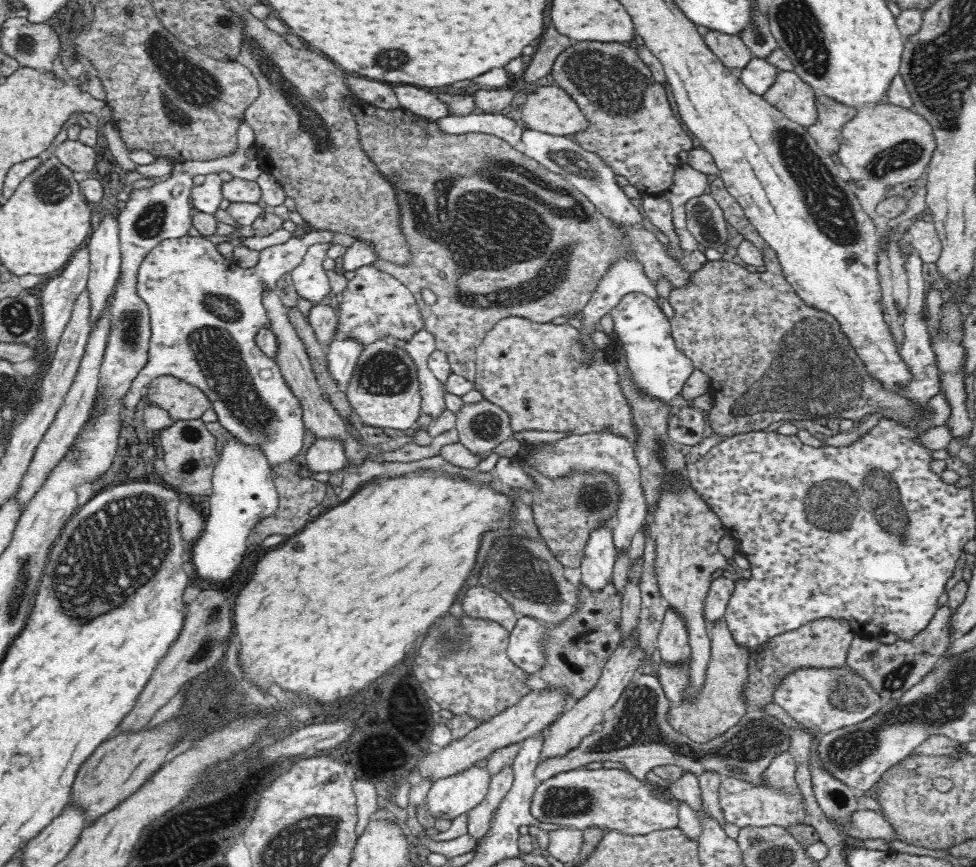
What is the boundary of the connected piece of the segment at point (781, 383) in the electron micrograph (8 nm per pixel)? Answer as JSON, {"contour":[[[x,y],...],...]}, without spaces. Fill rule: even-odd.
{"contour":[[[774,250],[769,251],[769,256],[767,259],[767,266],[764,272],[749,272],[746,267],[729,261],[706,261],[702,267],[688,276],[688,282],[684,286],[678,286],[678,288],[673,288],[667,301],[672,305],[672,311],[674,311],[674,316],[670,319],[672,326],[672,335],[675,340],[676,347],[685,355],[688,356],[689,360],[692,360],[695,368],[702,370],[709,376],[711,380],[710,393],[712,400],[714,401],[710,410],[708,410],[708,424],[712,428],[712,433],[724,437],[728,437],[746,434],[749,432],[764,431],[764,429],[772,422],[778,422],[780,420],[787,421],[797,421],[797,420],[812,420],[813,418],[833,418],[833,417],[843,417],[848,420],[859,421],[864,420],[864,416],[872,414],[873,412],[879,412],[884,416],[892,416],[895,420],[899,420],[902,424],[907,424],[907,426],[917,426],[917,428],[929,429],[933,426],[942,426],[950,418],[952,414],[952,407],[950,406],[950,401],[946,399],[946,395],[941,393],[940,395],[934,396],[927,406],[931,408],[933,412],[933,417],[931,419],[924,419],[923,421],[918,421],[914,414],[916,414],[916,409],[914,405],[908,400],[898,396],[896,392],[887,392],[882,386],[880,381],[876,381],[874,377],[867,371],[866,365],[862,363],[862,360],[856,351],[854,351],[854,346],[850,343],[850,340],[840,329],[840,324],[832,317],[828,315],[827,312],[823,310],[818,310],[809,304],[806,304],[800,295],[793,289],[793,286],[786,280],[784,276],[783,269],[777,258],[777,252]]]}

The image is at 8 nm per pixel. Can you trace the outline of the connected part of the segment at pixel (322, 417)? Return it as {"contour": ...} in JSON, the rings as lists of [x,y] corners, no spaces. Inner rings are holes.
{"contour":[[[264,286],[262,305],[266,309],[267,322],[270,323],[271,327],[270,330],[276,336],[278,343],[274,360],[278,364],[278,367],[280,367],[280,374],[282,374],[286,385],[290,388],[294,396],[296,396],[300,407],[302,407],[302,420],[304,421],[305,428],[309,428],[318,439],[326,438],[326,436],[343,438],[348,461],[352,461],[352,463],[364,461],[368,454],[372,453],[371,447],[366,443],[360,444],[350,437],[350,434],[348,434],[344,427],[341,414],[332,406],[332,403],[328,403],[328,400],[324,398],[303,340],[298,337],[298,332],[294,329],[292,320],[288,315],[288,309],[284,307],[282,301],[280,301],[280,297],[276,295],[274,288]]]}

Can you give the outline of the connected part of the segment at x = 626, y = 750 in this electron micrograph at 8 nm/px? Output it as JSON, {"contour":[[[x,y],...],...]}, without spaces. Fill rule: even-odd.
{"contour":[[[639,674],[626,690],[620,700],[613,706],[614,717],[603,722],[598,734],[584,736],[578,746],[564,753],[564,756],[552,756],[540,760],[534,770],[534,777],[540,782],[548,780],[560,772],[584,768],[590,762],[622,762],[638,779],[646,781],[646,773],[664,764],[680,766],[684,773],[699,777],[710,771],[720,773],[722,777],[732,777],[752,783],[756,787],[769,787],[763,775],[770,766],[771,760],[790,746],[790,728],[778,721],[762,708],[749,706],[738,724],[728,728],[724,734],[708,742],[694,742],[672,729],[666,721],[666,710],[672,704],[666,699],[664,689],[657,677]]]}

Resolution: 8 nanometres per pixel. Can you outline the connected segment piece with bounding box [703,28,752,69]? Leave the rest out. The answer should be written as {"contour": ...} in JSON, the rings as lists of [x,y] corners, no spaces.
{"contour":[[[708,29],[703,36],[708,48],[729,68],[744,68],[752,56],[738,34]]]}

